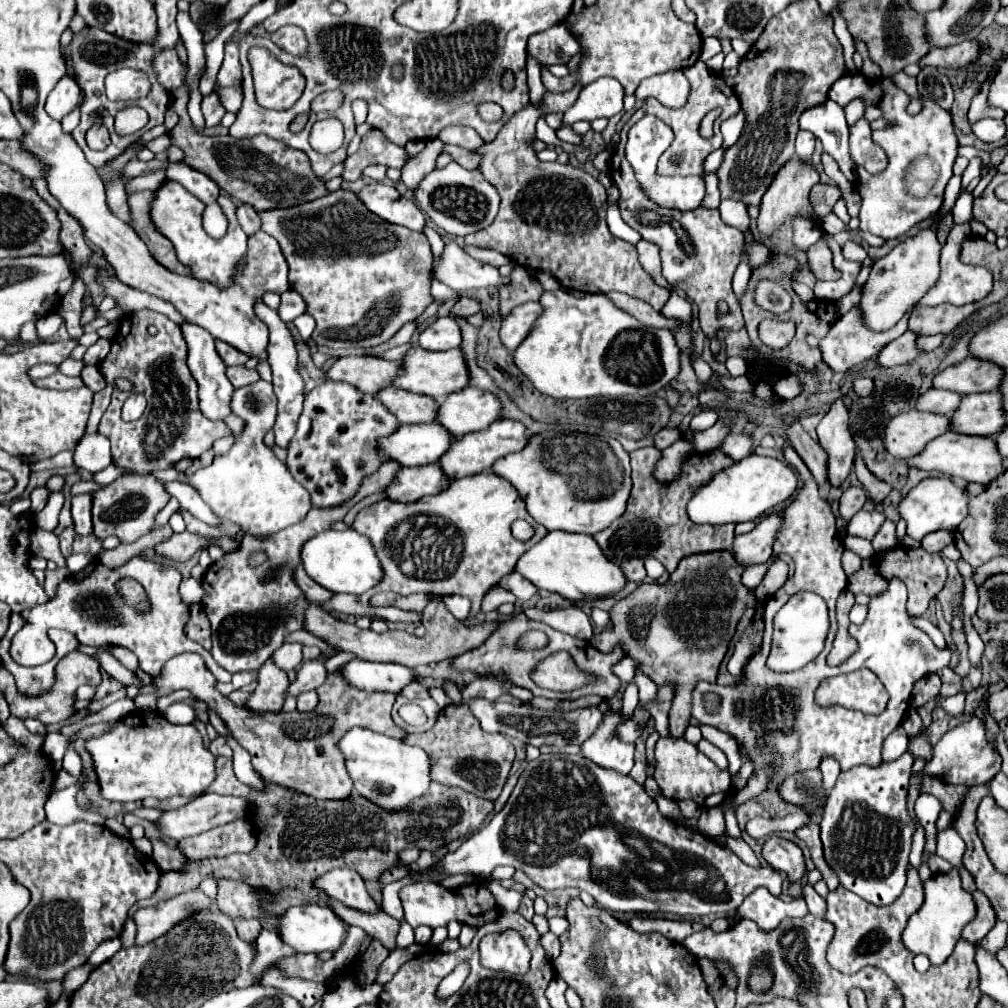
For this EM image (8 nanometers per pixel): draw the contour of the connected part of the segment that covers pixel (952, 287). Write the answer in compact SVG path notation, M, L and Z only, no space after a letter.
M956 224L946 240L946 246L942 248L942 256L940 256L940 278L936 280L936 286L932 286L932 290L928 290L928 294L924 294L924 298L918 302L918 306L936 306L936 304L968 304L974 300L982 300L993 287L993 277L991 272L979 266L966 265L960 261L960 246L964 242L964 238L970 236L970 228L966 228L968 224Z

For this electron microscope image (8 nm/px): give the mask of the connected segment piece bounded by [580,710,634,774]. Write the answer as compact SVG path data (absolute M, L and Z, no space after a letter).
M608 710L596 734L592 734L592 738L588 738L580 748L582 754L598 766L620 770L620 774L628 774L634 766L634 744L620 740L620 736L616 734L616 726L622 722L622 712Z

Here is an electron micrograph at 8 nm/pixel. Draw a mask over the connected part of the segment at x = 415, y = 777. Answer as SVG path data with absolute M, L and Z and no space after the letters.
M352 728L340 740L338 746L346 756L346 768L354 780L356 792L368 798L370 802L374 802L376 806L388 812L404 810L416 798L422 798L428 792L428 786L432 782L430 758L422 748L410 746L402 740L396 740L366 728Z

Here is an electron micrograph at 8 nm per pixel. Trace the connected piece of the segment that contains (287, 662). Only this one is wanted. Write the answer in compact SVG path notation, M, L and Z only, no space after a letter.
M282 644L272 654L272 662L284 672L294 670L302 662L302 644Z

